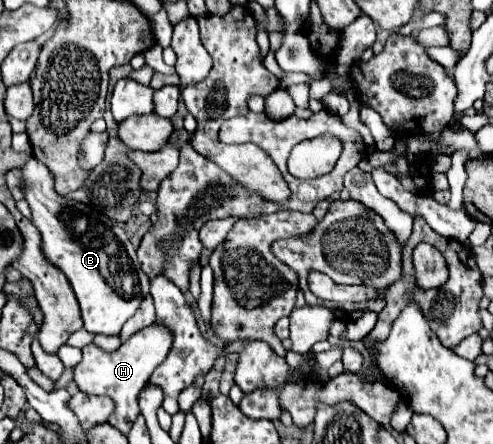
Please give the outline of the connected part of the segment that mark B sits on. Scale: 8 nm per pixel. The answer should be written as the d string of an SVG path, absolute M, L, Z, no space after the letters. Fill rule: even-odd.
M29 157L19 171L23 195L33 213L31 223L39 229L43 239L43 255L69 279L81 307L85 329L105 335L119 333L123 323L139 309L149 293L149 277L141 271L135 247L123 227L103 213L97 213L97 209L59 195L55 191L55 175L47 165L37 161L37 157ZM81 217L85 217L85 227L83 231L75 231L71 223Z

